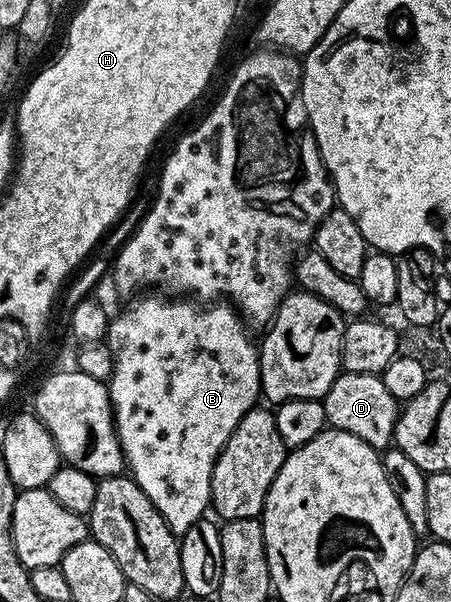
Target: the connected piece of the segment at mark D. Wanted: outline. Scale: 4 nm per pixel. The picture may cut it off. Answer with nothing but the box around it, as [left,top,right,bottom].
[323,372,398,450]

